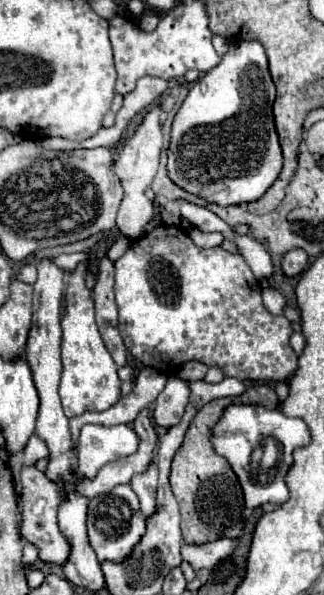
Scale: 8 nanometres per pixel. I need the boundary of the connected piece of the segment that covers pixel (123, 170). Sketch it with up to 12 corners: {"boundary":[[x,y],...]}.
{"boundary":[[160,105],[116,155],[122,233],[146,233],[164,143]]}

